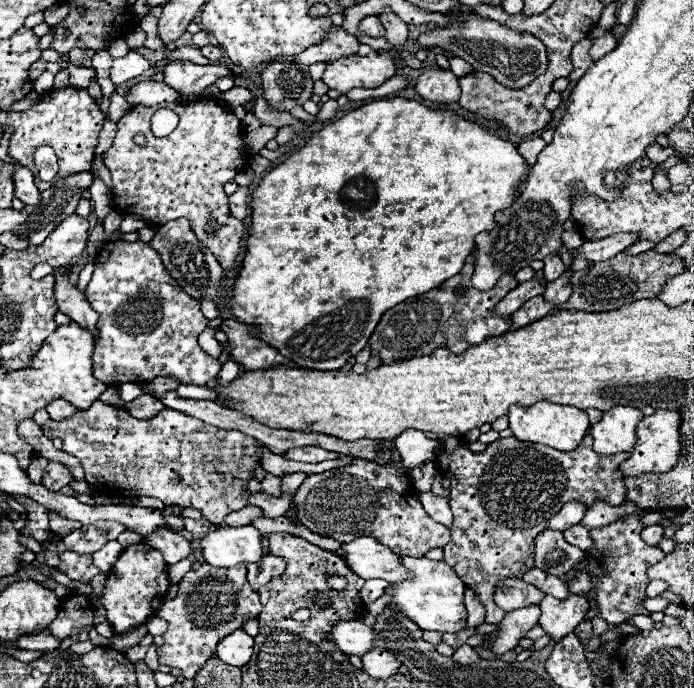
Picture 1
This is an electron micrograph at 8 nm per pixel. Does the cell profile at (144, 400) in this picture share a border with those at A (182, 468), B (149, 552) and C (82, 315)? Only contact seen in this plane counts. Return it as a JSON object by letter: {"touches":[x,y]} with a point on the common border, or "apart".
{"A":{"touches":[140,418]},"B":"apart","C":"apart"}

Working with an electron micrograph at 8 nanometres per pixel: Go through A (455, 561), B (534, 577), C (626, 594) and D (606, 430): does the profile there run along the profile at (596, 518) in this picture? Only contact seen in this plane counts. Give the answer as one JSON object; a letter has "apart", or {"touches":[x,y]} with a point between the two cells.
{"A":{"touches":[607,502]},"B":"apart","C":{"touches":[613,521]},"D":"apart"}

